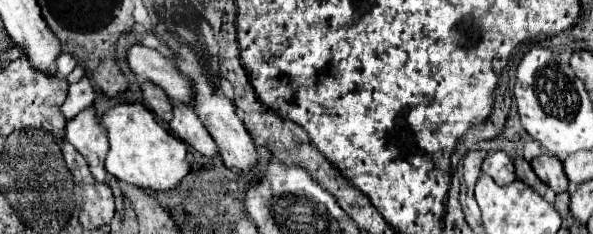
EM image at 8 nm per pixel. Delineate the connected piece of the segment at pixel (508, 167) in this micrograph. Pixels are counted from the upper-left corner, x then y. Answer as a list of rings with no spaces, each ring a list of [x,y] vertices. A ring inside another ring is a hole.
[[[491,152],[481,166],[483,174],[489,174],[497,184],[511,184],[517,176],[515,176],[515,168],[511,158],[505,152]]]

